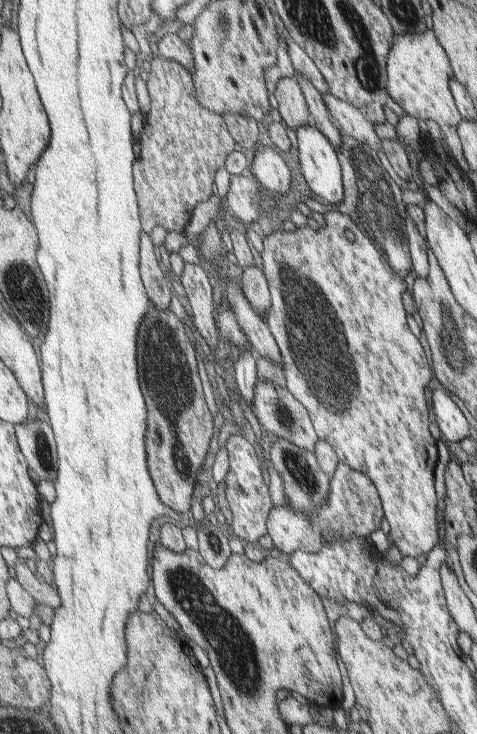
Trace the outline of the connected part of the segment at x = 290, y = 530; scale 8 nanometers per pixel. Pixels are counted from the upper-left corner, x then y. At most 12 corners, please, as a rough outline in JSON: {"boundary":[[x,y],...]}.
{"boundary":[[338,463],[316,509],[273,508],[275,547],[317,553],[369,537],[383,504],[367,475]]}

